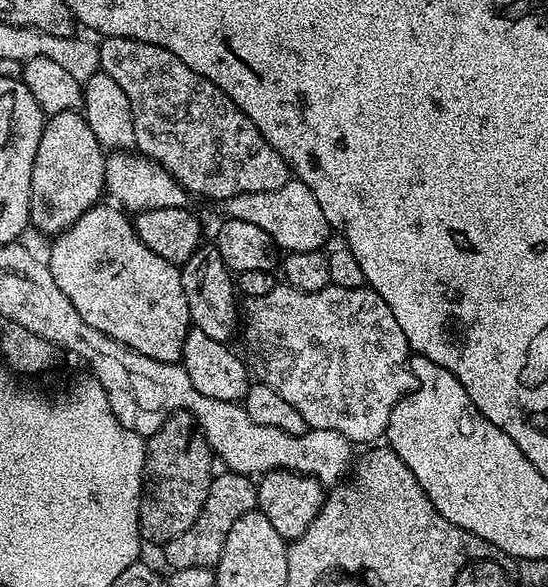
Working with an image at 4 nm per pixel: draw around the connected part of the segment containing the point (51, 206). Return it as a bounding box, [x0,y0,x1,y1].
[28,111,106,238]

